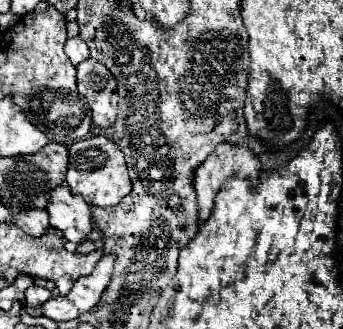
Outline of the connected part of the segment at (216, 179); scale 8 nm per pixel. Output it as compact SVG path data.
M219 144L213 154L195 170L195 190L199 206L199 224L205 224L213 210L213 200L221 186L235 178L243 176L251 184L259 182L259 160L251 150L231 144Z

